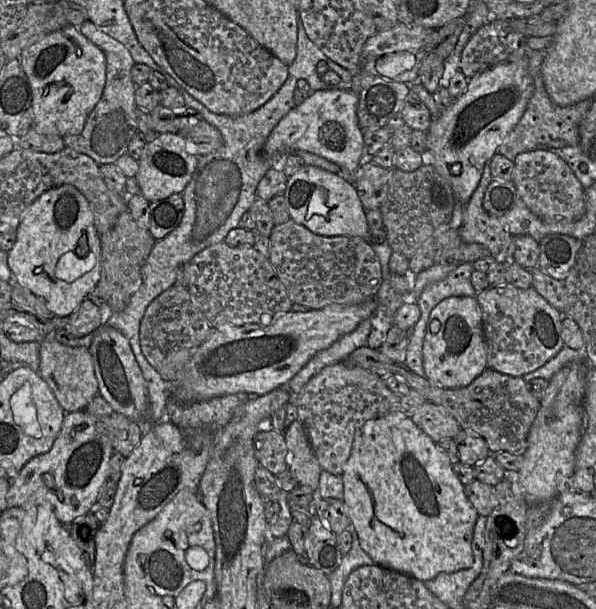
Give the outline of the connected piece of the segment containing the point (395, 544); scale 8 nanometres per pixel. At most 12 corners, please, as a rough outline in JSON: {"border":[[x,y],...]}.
{"border":[[391,412],[355,433],[343,503],[375,564],[469,569],[479,517]]}

